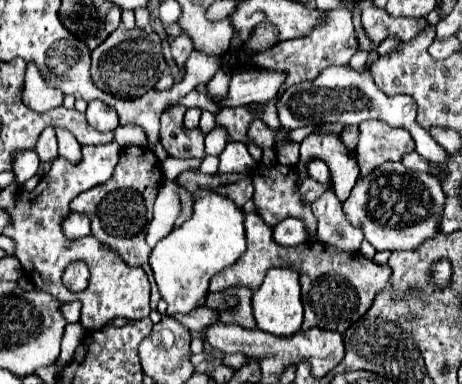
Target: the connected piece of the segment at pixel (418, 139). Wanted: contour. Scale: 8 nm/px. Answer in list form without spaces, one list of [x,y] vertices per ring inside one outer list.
[[[343,66],[343,68],[325,68],[319,78],[315,80],[305,80],[303,84],[295,84],[291,86],[277,104],[277,112],[279,112],[279,120],[283,128],[303,128],[309,124],[319,124],[319,122],[341,122],[341,124],[361,124],[365,120],[383,120],[393,128],[405,128],[415,144],[417,144],[417,152],[427,158],[427,160],[445,160],[445,150],[429,136],[427,130],[423,130],[415,116],[417,116],[417,108],[415,108],[415,100],[411,96],[387,96],[385,92],[381,92],[375,82],[371,80],[369,70],[365,74],[357,74],[351,66]]]

